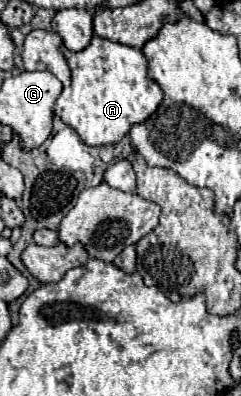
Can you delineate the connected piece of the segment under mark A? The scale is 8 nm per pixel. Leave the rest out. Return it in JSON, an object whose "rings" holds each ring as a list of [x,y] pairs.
{"rings":[[[92,37],[90,45],[78,53],[60,47],[66,57],[72,83],[54,103],[54,115],[70,125],[86,145],[108,145],[122,141],[130,127],[144,123],[162,103],[162,89],[148,79],[148,63],[140,49]]]}

